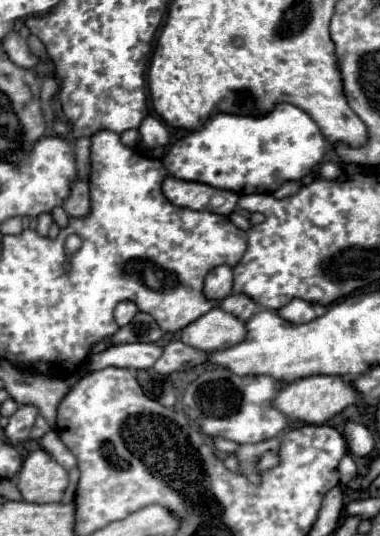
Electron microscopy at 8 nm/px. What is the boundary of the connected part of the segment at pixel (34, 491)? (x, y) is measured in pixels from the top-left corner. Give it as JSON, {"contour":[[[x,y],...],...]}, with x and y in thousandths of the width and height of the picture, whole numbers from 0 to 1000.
{"contour":[[[95,838],[63,856],[42,905],[74,938],[142,938],[163,931],[179,909],[179,882],[132,845]]]}

